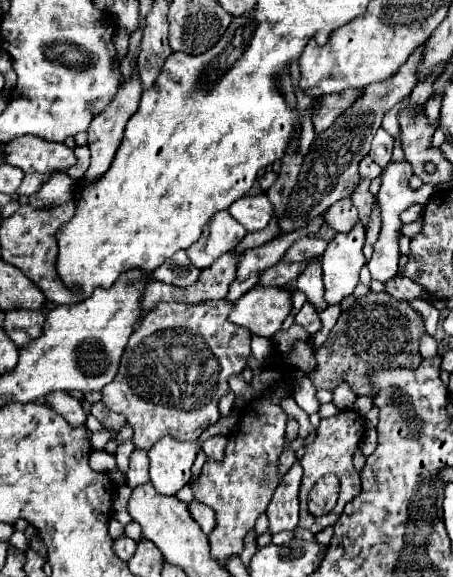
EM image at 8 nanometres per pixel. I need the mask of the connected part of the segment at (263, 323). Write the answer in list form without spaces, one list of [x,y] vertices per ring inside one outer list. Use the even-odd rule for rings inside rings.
[[[254,286],[234,302],[230,322],[246,326],[256,336],[274,336],[292,312],[292,290],[276,286]]]

